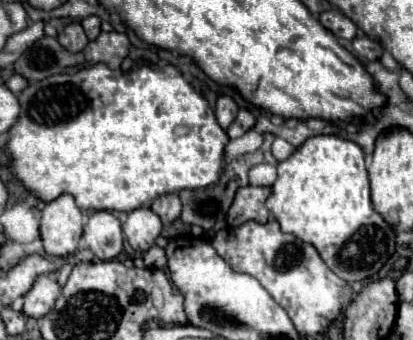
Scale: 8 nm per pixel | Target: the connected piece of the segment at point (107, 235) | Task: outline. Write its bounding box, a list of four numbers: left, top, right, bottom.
[84,212,124,260]

